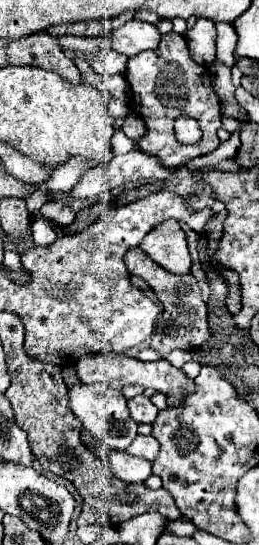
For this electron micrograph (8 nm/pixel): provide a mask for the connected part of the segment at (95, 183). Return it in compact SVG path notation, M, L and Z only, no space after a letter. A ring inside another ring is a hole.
M134 148L124 156L114 156L114 160L106 168L90 168L82 174L82 178L66 192L72 200L90 198L94 194L108 192L126 182L136 182L140 178L156 178L168 180L176 170L166 168L158 158L144 154Z

